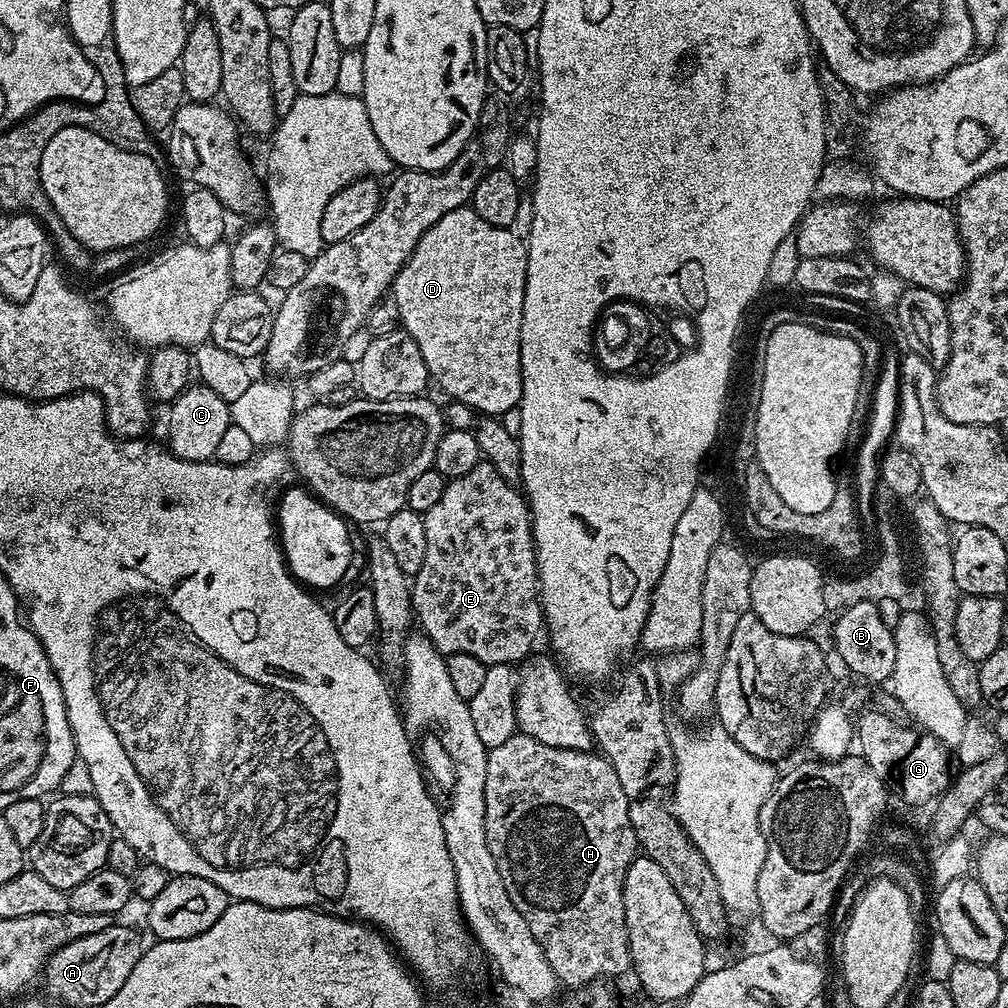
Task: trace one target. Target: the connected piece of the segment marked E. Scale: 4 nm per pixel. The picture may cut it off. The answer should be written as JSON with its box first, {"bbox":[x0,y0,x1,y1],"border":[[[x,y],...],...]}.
{"bbox":[412,462,544,665],"border":[[[481,462],[470,470],[470,474],[453,476],[449,479],[446,490],[442,490],[442,499],[423,513],[426,522],[426,558],[422,561],[422,570],[412,580],[412,611],[418,624],[421,624],[423,635],[430,638],[430,642],[445,657],[454,654],[474,654],[483,664],[511,664],[519,665],[533,655],[536,639],[541,639],[544,613],[540,607],[540,589],[536,575],[536,544],[532,541],[532,518],[530,505],[522,495],[521,489],[515,483],[507,481],[498,474],[490,463]]]}

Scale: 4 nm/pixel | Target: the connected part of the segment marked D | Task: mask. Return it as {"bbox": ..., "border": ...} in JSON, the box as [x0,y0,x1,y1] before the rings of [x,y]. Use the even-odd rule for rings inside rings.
{"bbox":[390,206,528,418],"border":[[[465,206],[458,210],[450,210],[450,214],[446,214],[442,218],[438,218],[438,222],[434,222],[434,226],[430,226],[430,230],[426,230],[426,234],[422,234],[422,238],[418,242],[418,246],[414,246],[414,250],[410,254],[410,258],[402,266],[402,270],[394,278],[392,287],[390,289],[390,297],[396,303],[396,312],[400,315],[399,327],[403,331],[407,332],[410,338],[414,338],[414,342],[418,346],[418,350],[422,354],[422,359],[426,361],[426,370],[433,385],[437,384],[442,391],[445,392],[445,397],[457,400],[460,403],[465,403],[466,406],[473,409],[476,414],[483,414],[485,417],[497,417],[500,418],[504,411],[511,408],[520,407],[520,399],[522,398],[522,366],[520,365],[520,331],[522,330],[522,306],[524,305],[524,295],[526,294],[526,266],[528,265],[528,246],[523,239],[520,240],[515,236],[515,231],[512,228],[499,228],[494,226],[490,222],[486,222],[476,212],[475,208],[471,206]]]}

